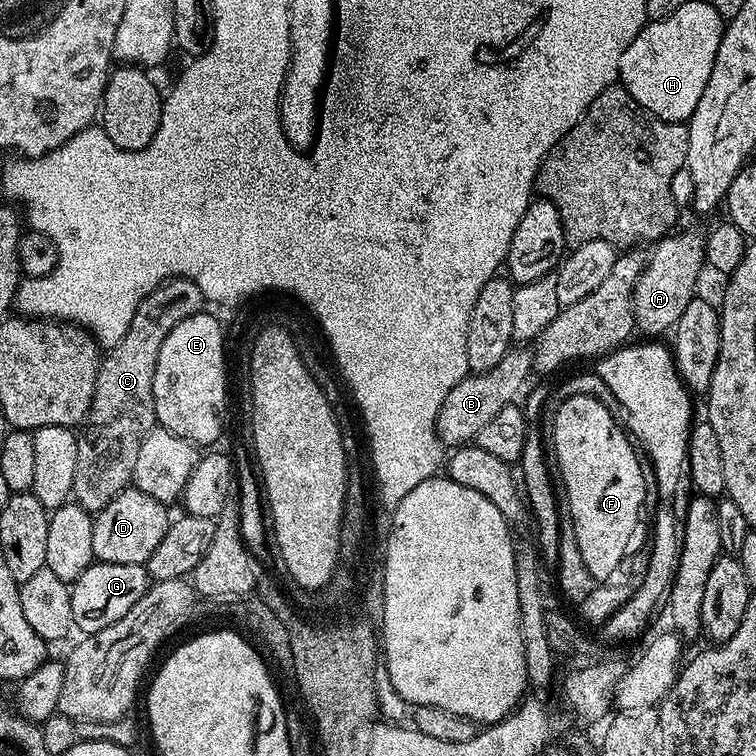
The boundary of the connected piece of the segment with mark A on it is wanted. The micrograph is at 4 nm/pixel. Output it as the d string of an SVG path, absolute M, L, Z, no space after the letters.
M680 232L669 234L657 241L656 248L647 257L644 268L640 272L638 282L632 295L632 319L635 327L649 332L649 337L656 338L659 332L667 333L675 329L678 318L682 318L682 310L690 306L697 295L696 283L700 280L700 271L705 271L704 236L696 232Z

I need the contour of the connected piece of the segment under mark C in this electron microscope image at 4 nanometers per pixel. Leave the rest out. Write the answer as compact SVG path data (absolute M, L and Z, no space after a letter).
M173 278L158 285L149 296L134 310L134 318L130 318L130 326L126 334L122 334L122 342L107 349L103 353L100 369L96 375L94 398L90 402L90 410L84 423L79 425L76 441L78 442L78 462L74 469L74 486L71 499L81 504L88 512L97 513L104 509L106 502L114 498L132 484L134 462L138 462L138 446L142 446L142 438L150 429L157 427L154 410L154 366L158 366L158 350L162 350L162 342L166 342L166 334L178 326L178 322L186 322L194 314L205 311L206 301L202 290L194 286L194 282Z

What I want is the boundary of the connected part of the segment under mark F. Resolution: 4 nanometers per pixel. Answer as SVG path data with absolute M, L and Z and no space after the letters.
M586 394L568 397L558 407L552 446L557 451L558 466L566 484L574 538L578 538L582 562L586 562L593 581L608 580L619 570L628 543L640 524L640 510L645 507L637 449L629 433L614 422L602 402Z

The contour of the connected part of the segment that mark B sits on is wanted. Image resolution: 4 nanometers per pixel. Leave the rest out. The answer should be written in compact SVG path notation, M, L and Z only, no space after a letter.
M516 346L509 350L498 362L498 366L481 373L471 373L458 382L454 389L446 394L445 401L438 412L436 419L436 436L446 448L464 447L471 443L480 430L498 414L507 404L517 399L516 395L525 391L524 383L528 375L534 372L534 356L524 346Z

